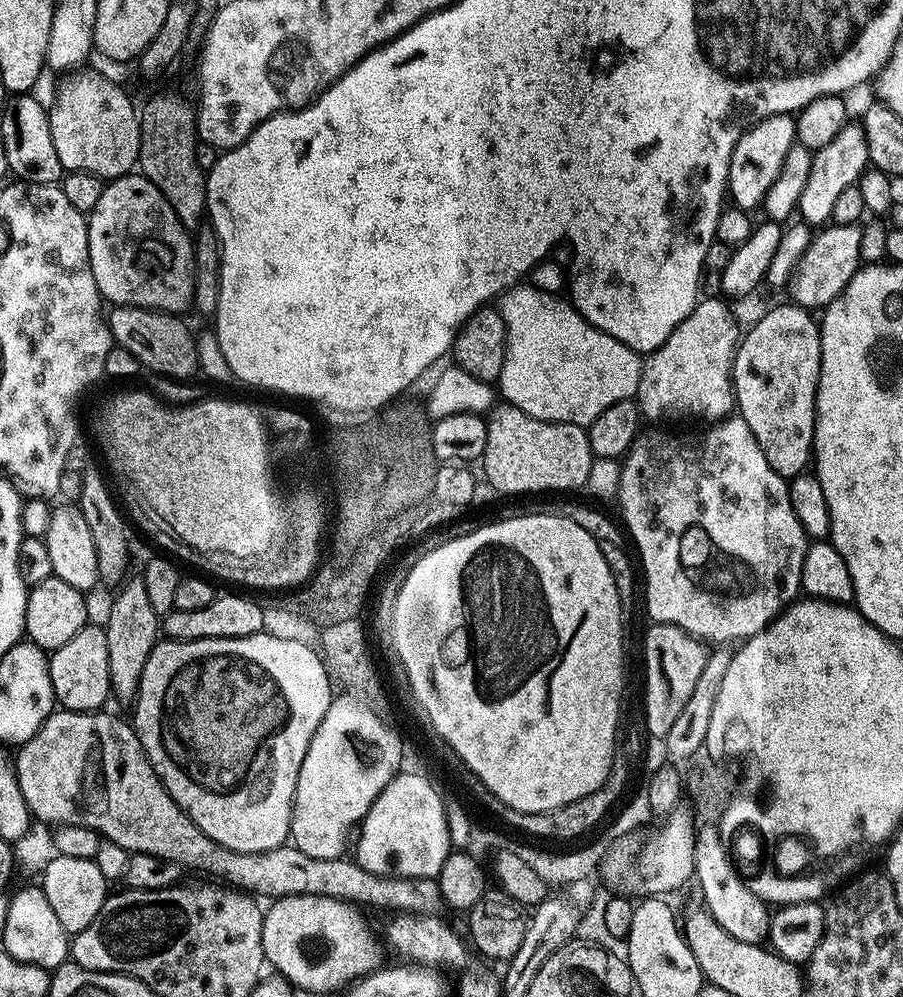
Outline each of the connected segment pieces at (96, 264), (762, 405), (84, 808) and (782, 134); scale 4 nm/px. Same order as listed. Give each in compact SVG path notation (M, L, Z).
M129 174L127 176L118 176L114 180L107 181L104 184L102 194L98 198L98 206L87 217L88 222L88 257L90 258L90 266L94 274L94 282L96 289L105 301L113 300L111 303L116 306L131 306L133 308L147 308L149 310L159 310L169 314L183 313L183 308L193 303L193 249L194 244L184 227L184 224L176 217L172 209L171 202L165 198L158 186L154 186L154 182L147 180L142 174Z
M795 302L769 307L756 325L743 333L736 349L736 359L732 362L732 383L734 385L734 404L739 415L754 430L757 445L762 446L766 462L776 473L785 478L799 476L809 467L814 456L814 437L816 435L816 383L820 381L820 359L816 357L816 344L820 341L819 328L812 332L808 324L813 313Z
M104 710L53 711L38 730L38 734L19 745L14 756L16 773L29 813L37 821L45 820L51 826L77 824L83 828L92 828L104 840L113 840L129 854L145 852L178 866L184 867L185 864L188 868L197 868L201 874L208 874L212 869L212 852L208 852L208 844L215 844L214 838L207 836L166 791L158 774L152 769L140 739L136 737L135 727L127 719L119 720L118 717L107 716L106 713Z
M788 114L763 117L747 130L741 131L728 167L727 191L730 193L731 203L745 210L759 209L763 205L764 195L778 178L778 170L782 170L786 154L795 143L796 121Z

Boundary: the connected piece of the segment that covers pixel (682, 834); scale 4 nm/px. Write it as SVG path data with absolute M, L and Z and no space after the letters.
M675 814L667 819L666 825L668 826L653 838L646 849L637 851L628 869L618 878L618 884L629 888L624 890L633 897L656 898L661 894L668 894L664 892L672 892L675 888L682 887L687 880L691 881L696 875L694 862L696 832L693 821L689 817L687 820L682 814Z

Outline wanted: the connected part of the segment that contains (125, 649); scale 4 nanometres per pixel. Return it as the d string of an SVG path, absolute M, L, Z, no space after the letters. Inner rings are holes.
M143 579L128 580L124 584L124 589L116 596L116 601L112 604L112 609L108 612L108 624L104 628L106 634L106 646L108 647L108 669L110 670L110 692L113 697L120 700L135 701L136 692L140 689L140 679L142 670L150 658L153 648L158 643L158 617L155 610L150 606L150 598L146 598L146 586Z

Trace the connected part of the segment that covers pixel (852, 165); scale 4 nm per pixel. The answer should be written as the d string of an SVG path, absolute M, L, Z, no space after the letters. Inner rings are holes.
M845 123L841 132L812 157L810 178L802 192L798 209L803 222L809 226L820 223L823 225L825 222L831 221L834 202L838 199L838 194L842 194L842 190L846 190L846 186L857 183L869 167L864 130L859 123L852 123ZM823 220L825 221L823 222Z

